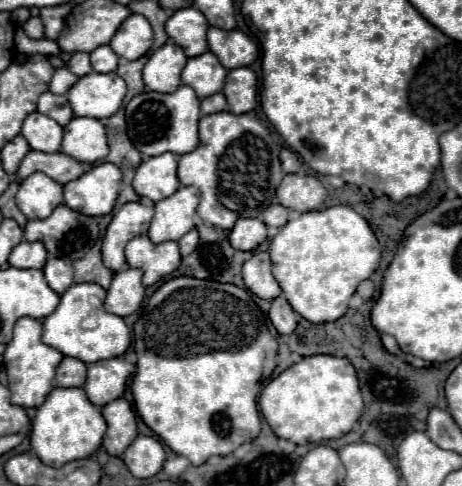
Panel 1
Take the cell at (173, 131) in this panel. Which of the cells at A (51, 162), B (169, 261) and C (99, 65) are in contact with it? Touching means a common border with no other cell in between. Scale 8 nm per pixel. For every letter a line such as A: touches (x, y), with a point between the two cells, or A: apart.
A: apart
B: apart
C: apart

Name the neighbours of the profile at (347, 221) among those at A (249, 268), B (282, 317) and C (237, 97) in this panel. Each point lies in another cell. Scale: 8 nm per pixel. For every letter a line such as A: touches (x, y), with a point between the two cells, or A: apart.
A: touches (273, 273)
B: touches (291, 305)
C: apart

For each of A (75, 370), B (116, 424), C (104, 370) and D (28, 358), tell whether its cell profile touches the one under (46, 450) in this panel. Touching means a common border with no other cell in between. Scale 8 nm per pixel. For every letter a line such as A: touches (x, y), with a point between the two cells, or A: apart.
A: touches (68, 387)
B: touches (106, 426)
C: touches (89, 399)
D: touches (45, 397)

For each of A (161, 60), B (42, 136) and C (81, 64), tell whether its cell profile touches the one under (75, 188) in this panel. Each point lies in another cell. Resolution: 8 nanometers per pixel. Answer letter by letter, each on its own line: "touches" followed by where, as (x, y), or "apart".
A: apart
B: apart
C: apart

